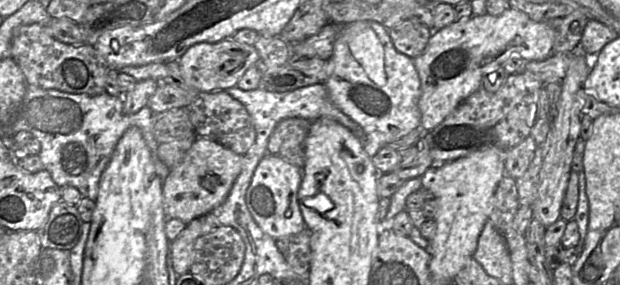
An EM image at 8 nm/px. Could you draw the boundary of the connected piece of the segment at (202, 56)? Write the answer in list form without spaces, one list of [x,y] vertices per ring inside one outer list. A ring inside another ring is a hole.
[[[227,38],[217,43],[197,43],[177,60],[180,74],[190,87],[204,92],[224,91],[237,85],[244,73],[259,61],[254,45]]]

